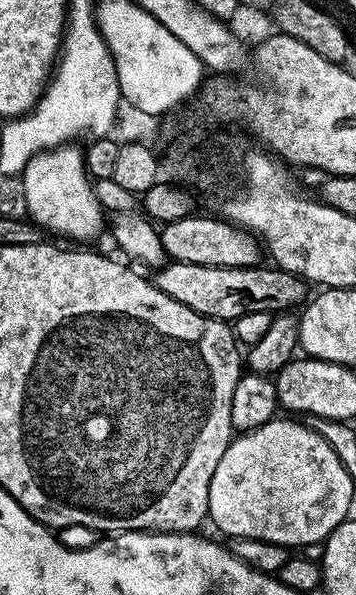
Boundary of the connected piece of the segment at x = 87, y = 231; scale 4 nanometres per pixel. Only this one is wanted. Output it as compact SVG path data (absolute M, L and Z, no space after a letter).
M76 143L59 145L57 149L48 149L30 159L22 174L24 205L28 208L27 216L49 234L57 233L60 237L69 237L72 240L69 242L72 243L88 243L84 241L94 240L103 229L105 232L106 211L98 203L93 178L88 175L85 150L78 146Z

